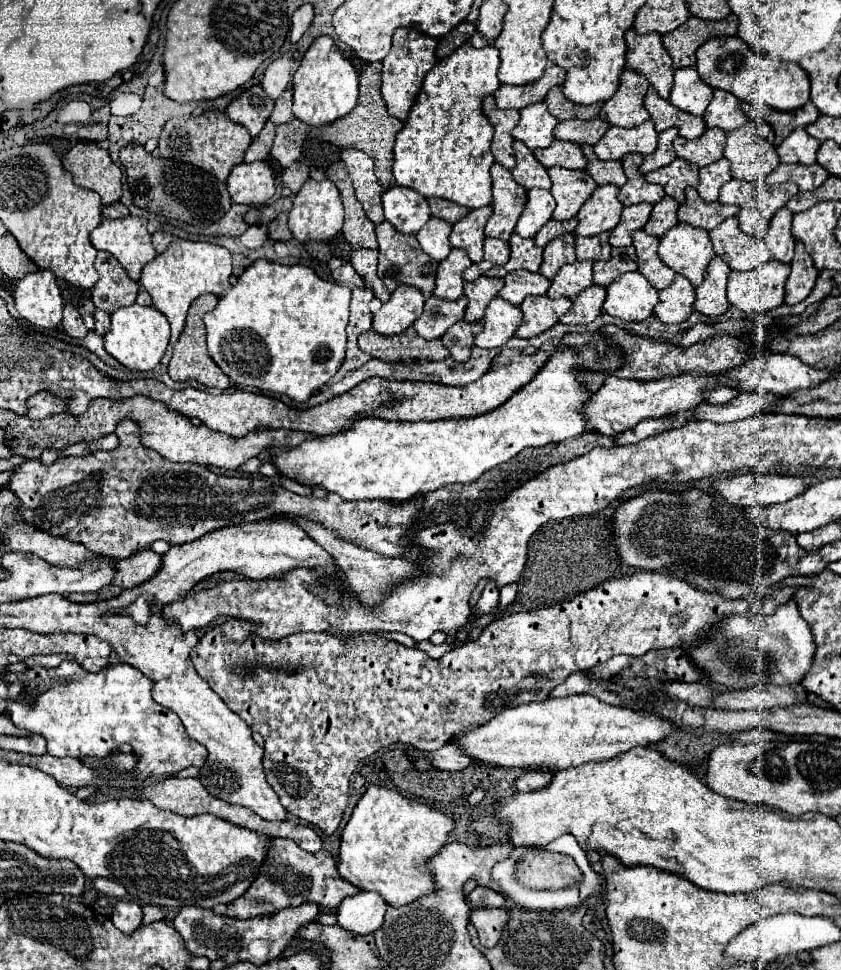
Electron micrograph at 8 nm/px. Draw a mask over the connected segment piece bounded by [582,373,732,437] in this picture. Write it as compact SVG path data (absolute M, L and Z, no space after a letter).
M684 373L678 377L670 379L658 379L658 381L648 381L640 383L634 379L620 379L620 377L606 377L604 387L592 395L590 403L586 403L582 415L586 415L586 427L588 431L616 437L622 431L628 431L636 423L644 419L658 419L668 413L678 413L686 409L694 409L698 403L702 403L702 391L712 385L732 385L732 379L726 375L712 375L712 377L696 377L692 373Z

